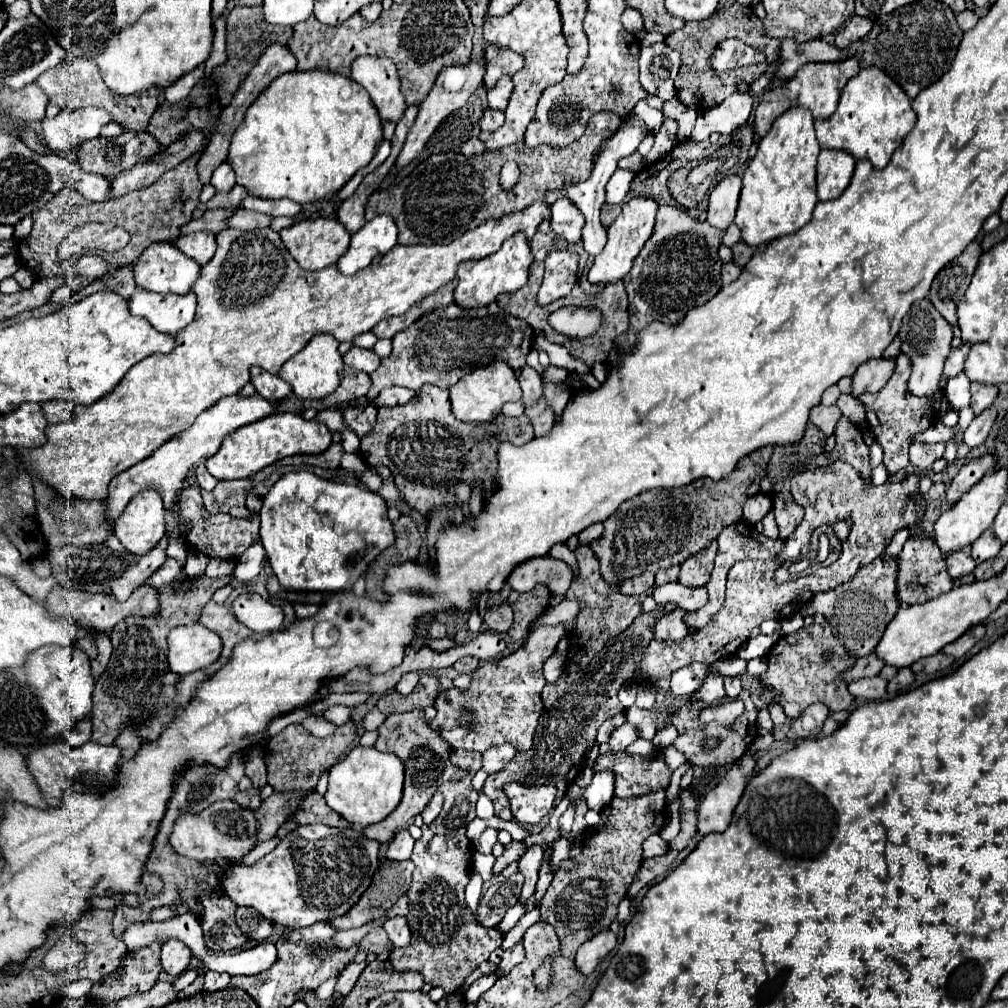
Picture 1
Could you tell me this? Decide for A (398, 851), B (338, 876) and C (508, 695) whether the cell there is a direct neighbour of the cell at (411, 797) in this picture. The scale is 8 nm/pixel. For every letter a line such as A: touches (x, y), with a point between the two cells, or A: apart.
A: touches (394, 835)
B: touches (372, 838)
C: touches (440, 735)

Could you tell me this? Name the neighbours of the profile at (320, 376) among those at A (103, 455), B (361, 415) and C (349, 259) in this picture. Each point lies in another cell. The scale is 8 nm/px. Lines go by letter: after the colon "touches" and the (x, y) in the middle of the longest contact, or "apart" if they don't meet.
A: touches (305, 346)
B: apart
C: apart

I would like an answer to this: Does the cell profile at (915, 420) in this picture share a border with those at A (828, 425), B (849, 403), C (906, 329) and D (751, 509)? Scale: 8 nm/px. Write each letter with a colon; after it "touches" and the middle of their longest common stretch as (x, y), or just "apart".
A: apart
B: touches (865, 409)
C: touches (915, 394)
D: apart

